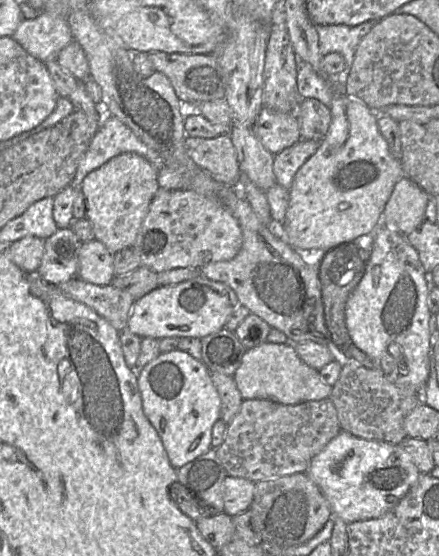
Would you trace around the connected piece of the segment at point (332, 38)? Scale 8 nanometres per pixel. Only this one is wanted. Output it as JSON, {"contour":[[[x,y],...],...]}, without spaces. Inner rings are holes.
{"contour":[[[371,20],[356,26],[348,25],[315,25],[318,33],[318,48],[320,55],[326,56],[329,53],[339,53],[345,61],[344,71],[329,75],[329,78],[336,80],[338,77],[343,85],[349,75],[354,61],[355,52],[362,38],[381,21]]]}

